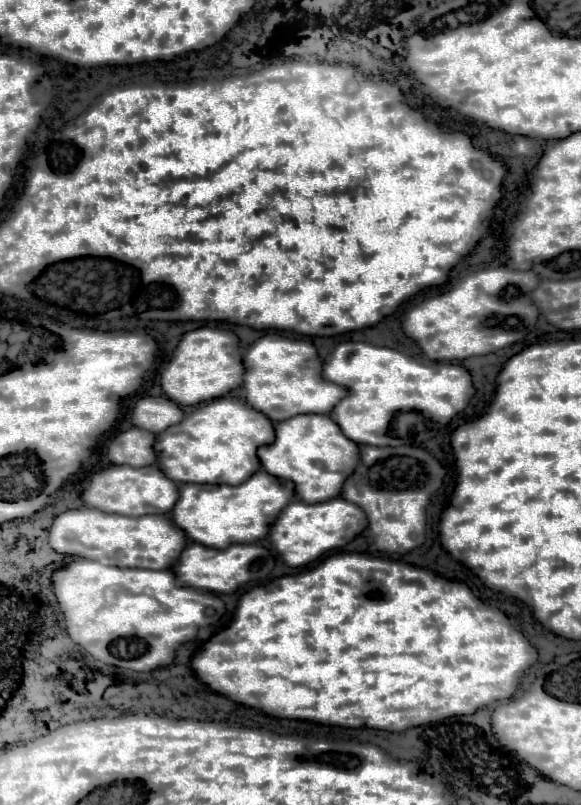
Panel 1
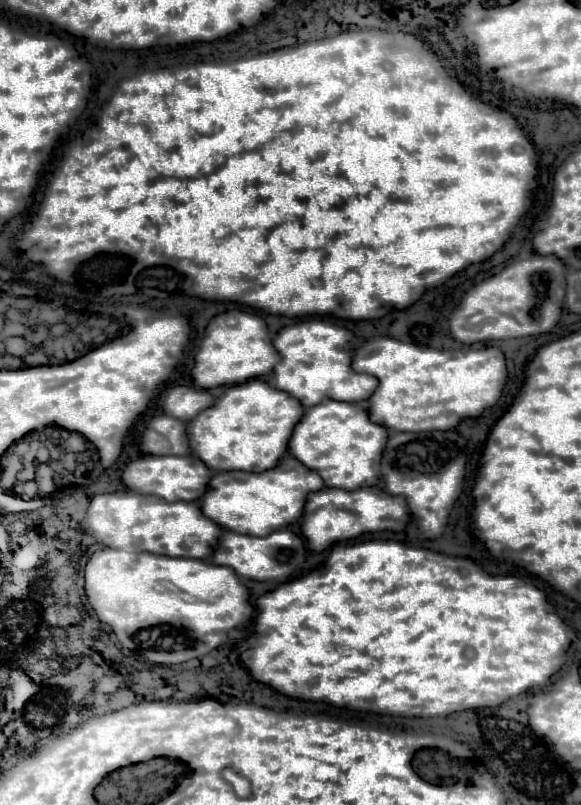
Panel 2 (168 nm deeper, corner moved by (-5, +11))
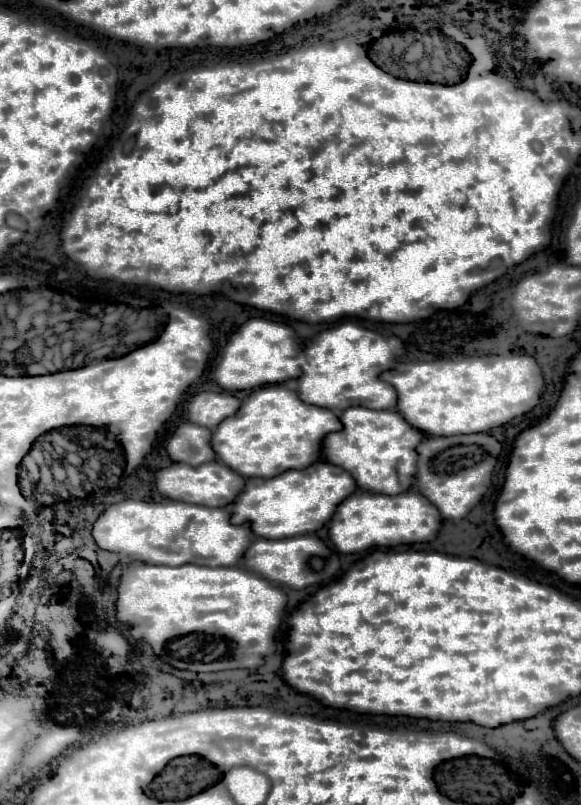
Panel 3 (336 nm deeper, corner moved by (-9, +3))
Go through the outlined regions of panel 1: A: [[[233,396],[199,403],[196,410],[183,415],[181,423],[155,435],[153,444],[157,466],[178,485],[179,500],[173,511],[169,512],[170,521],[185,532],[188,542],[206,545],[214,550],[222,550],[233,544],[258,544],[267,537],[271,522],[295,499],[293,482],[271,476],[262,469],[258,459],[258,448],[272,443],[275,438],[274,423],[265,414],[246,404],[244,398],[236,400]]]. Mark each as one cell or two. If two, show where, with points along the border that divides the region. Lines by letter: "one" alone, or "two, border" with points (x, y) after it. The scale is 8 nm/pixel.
A: two, border (261, 468), (237, 484), (188, 482), (178, 486)

